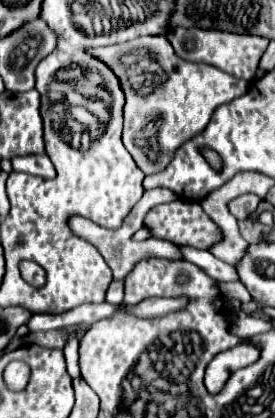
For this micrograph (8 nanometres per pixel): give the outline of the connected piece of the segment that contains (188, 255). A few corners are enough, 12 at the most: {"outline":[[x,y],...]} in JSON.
{"outline":[[179,246],[185,260],[219,282],[239,280],[227,262],[211,252]]}

